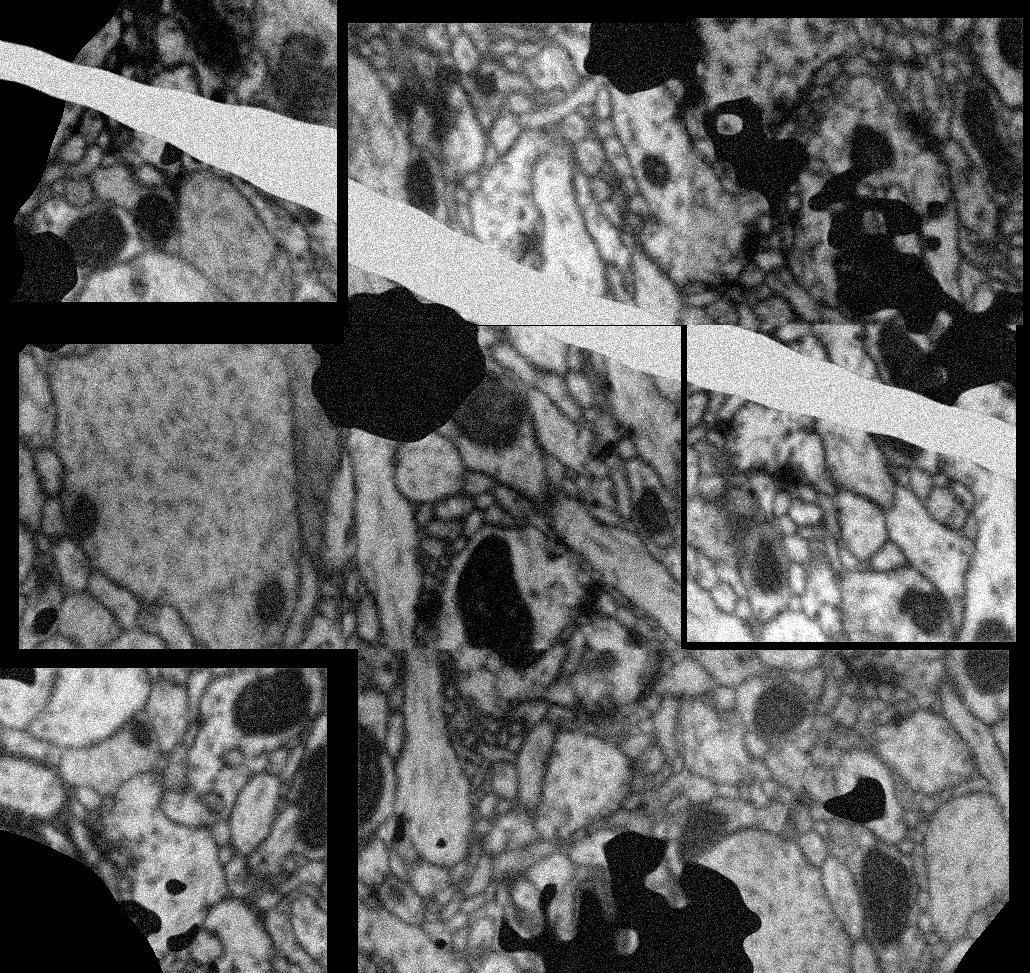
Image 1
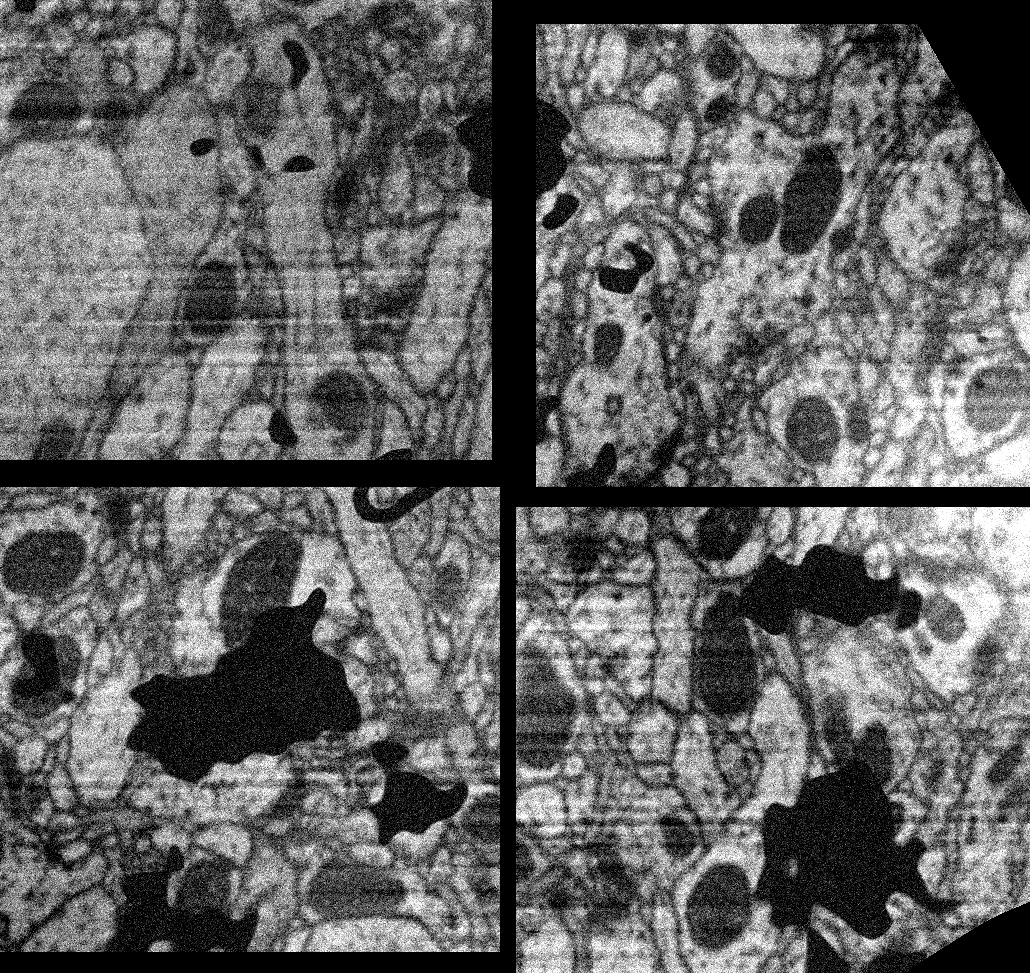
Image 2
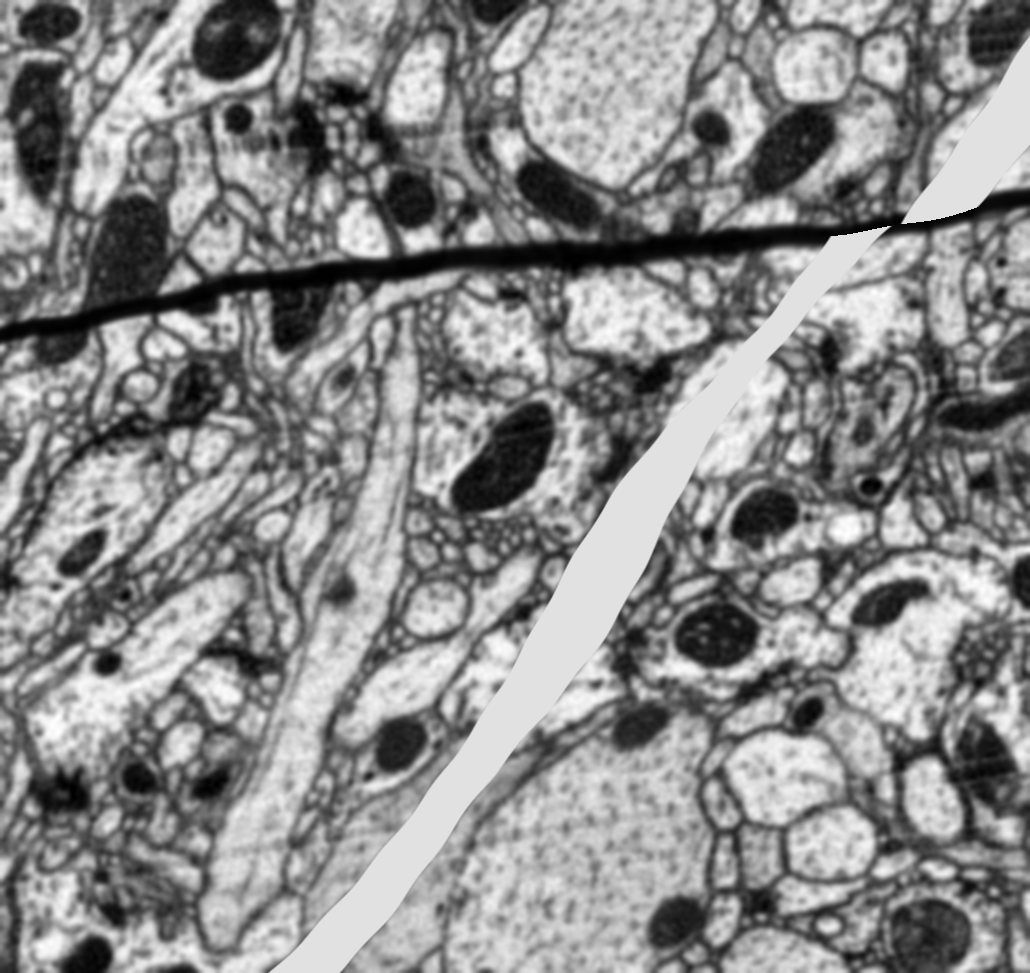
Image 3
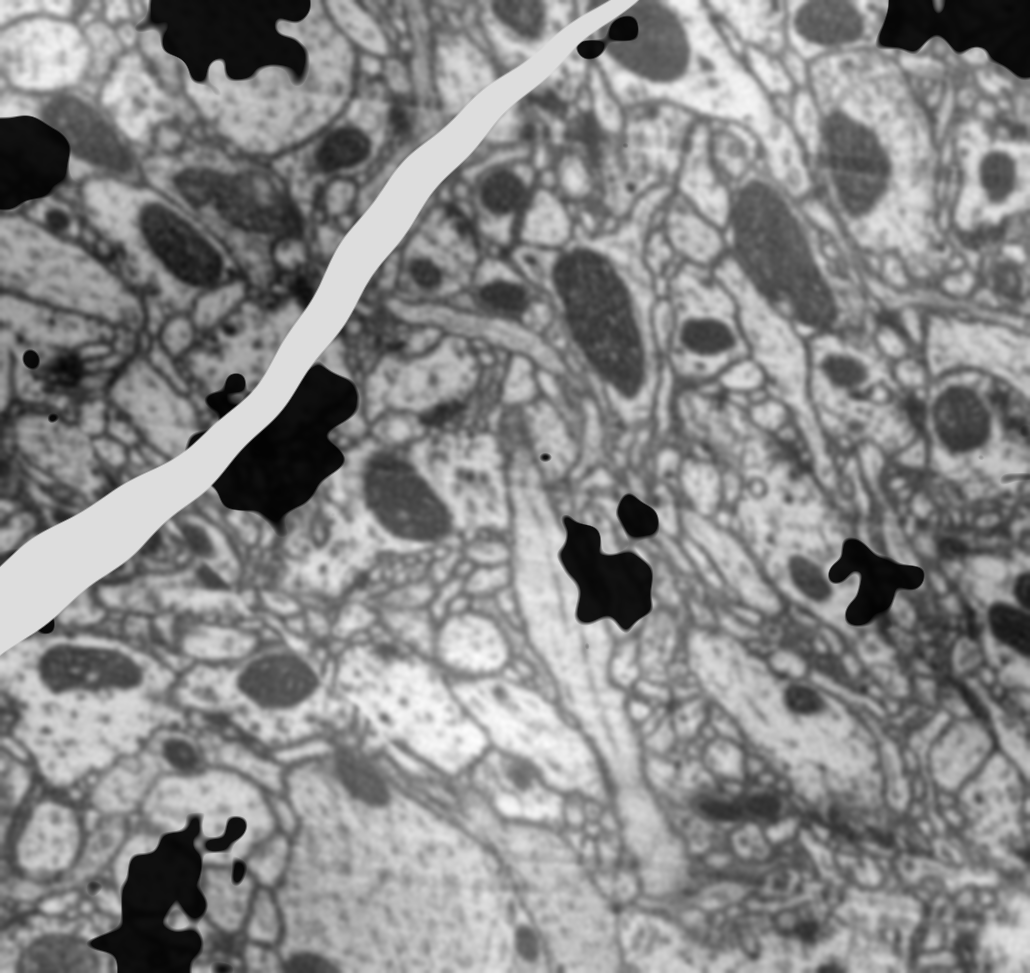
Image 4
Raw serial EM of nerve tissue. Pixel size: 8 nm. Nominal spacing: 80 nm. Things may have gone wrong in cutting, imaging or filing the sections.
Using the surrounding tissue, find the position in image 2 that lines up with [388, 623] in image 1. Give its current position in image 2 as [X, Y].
[160, 564]

